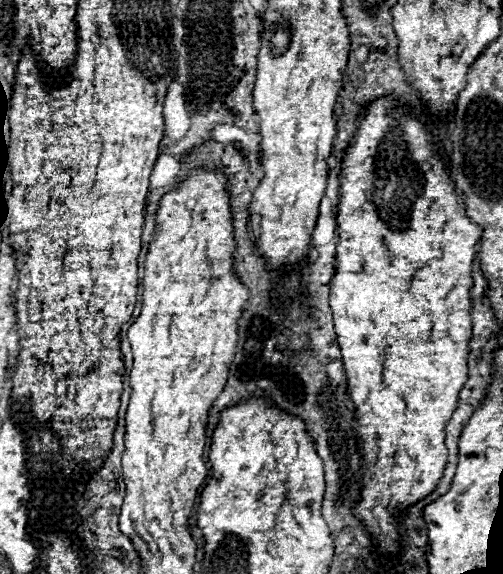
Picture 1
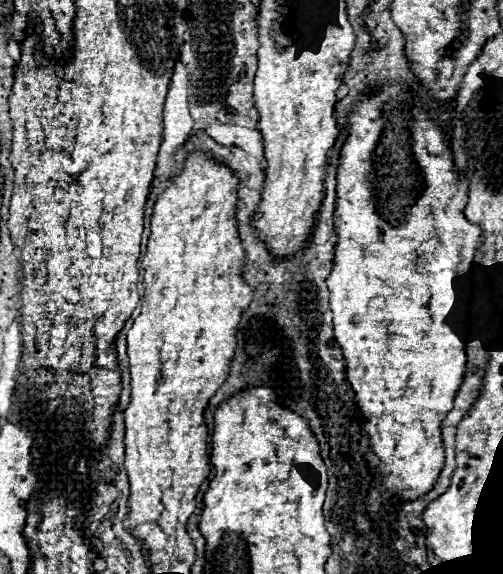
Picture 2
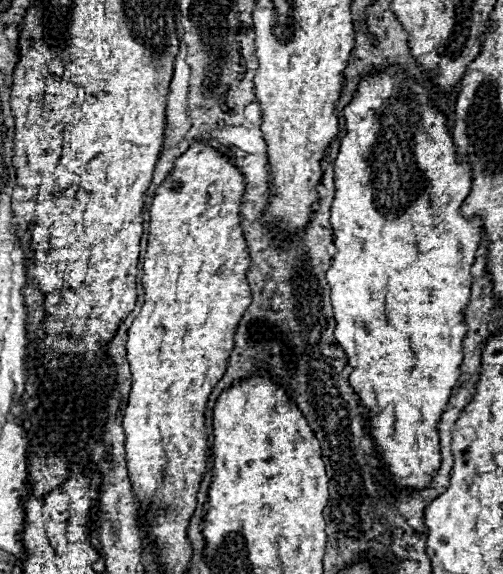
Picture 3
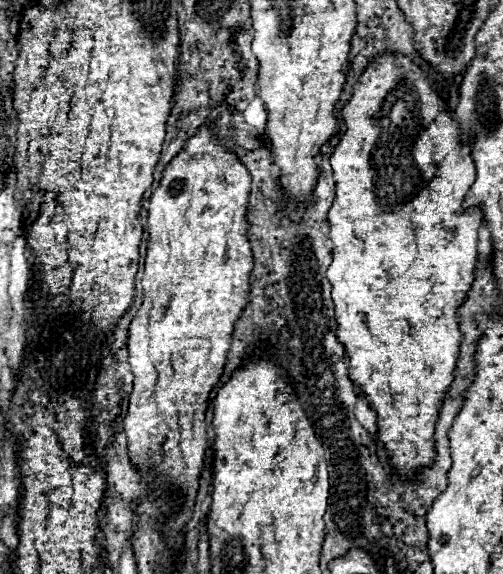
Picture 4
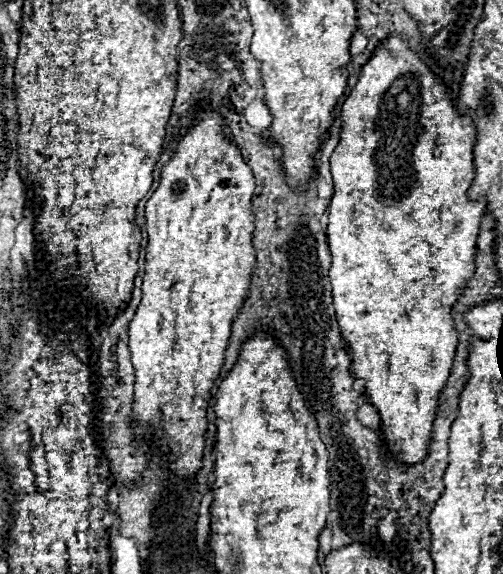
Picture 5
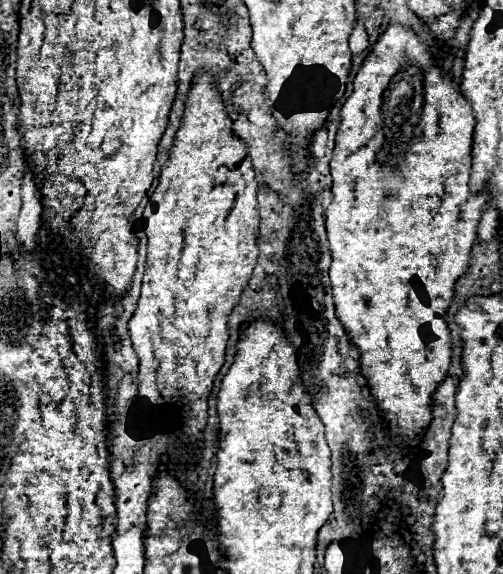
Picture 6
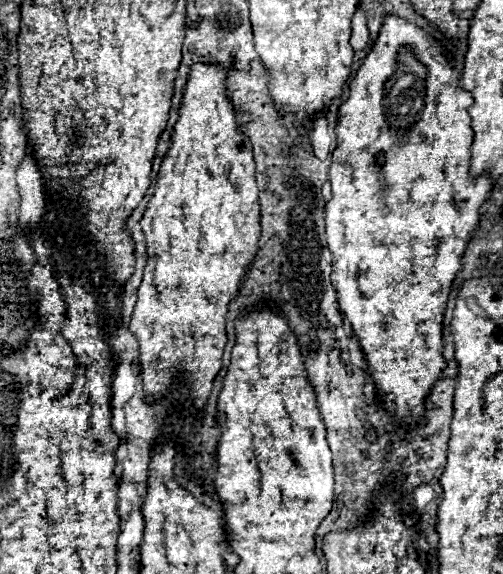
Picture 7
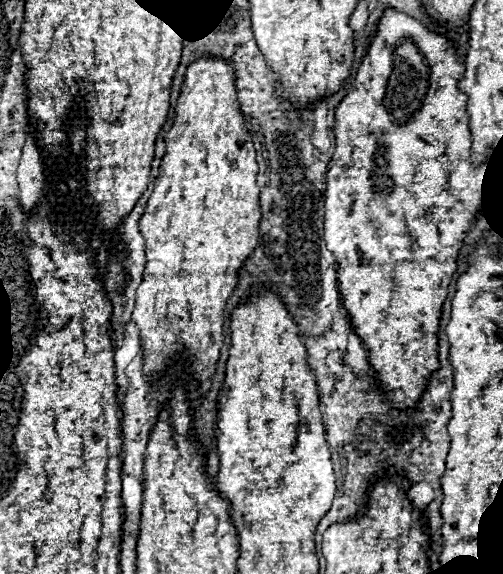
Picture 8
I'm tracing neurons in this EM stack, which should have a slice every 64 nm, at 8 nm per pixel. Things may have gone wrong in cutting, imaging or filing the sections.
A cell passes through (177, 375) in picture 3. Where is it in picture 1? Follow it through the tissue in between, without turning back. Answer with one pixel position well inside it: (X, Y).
(182, 343)

